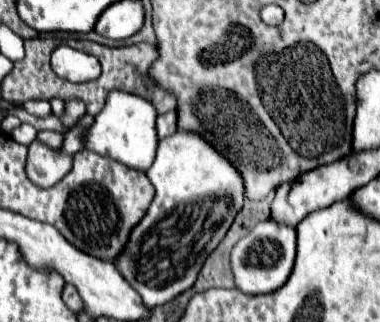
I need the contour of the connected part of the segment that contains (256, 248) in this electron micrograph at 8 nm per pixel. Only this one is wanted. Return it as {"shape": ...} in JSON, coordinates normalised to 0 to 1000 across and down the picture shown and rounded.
{"shape":[[[724,677],[682,689],[608,783],[608,832],[618,882],[645,913],[708,913],[734,901],[776,820],[782,789],[782,720],[771,702],[734,696]]]}

